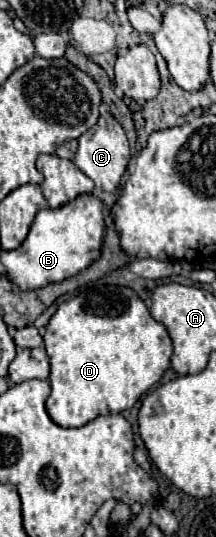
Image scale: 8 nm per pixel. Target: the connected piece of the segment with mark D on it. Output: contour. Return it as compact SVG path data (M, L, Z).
M95 282L67 302L61 302L45 328L45 350L51 364L51 394L47 398L47 414L63 428L79 428L101 414L123 412L131 408L153 384L161 380L169 368L173 354L169 332L153 320L143 300L127 286Z

